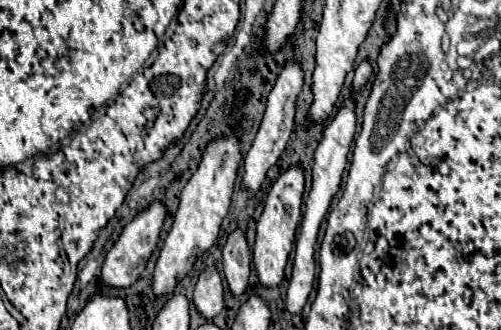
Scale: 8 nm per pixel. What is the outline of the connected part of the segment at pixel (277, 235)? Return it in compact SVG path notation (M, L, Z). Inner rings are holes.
M291 165L277 177L277 181L267 193L263 213L257 221L257 237L255 237L255 247L253 247L253 263L259 273L259 281L263 285L275 287L283 279L283 271L285 271L285 265L287 265L287 259L295 241L295 229L301 221L303 191L305 191L303 169L301 165Z

